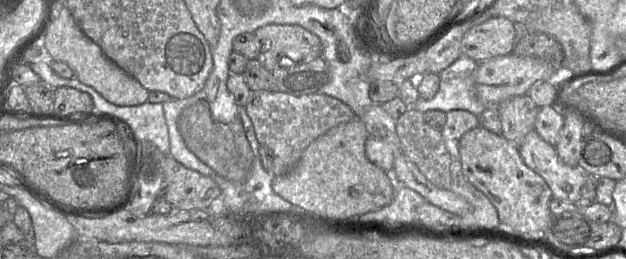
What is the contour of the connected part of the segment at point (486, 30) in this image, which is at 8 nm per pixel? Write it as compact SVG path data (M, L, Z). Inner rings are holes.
M492 16L466 33L462 43L462 55L479 63L511 54L515 43L515 24L504 17Z

